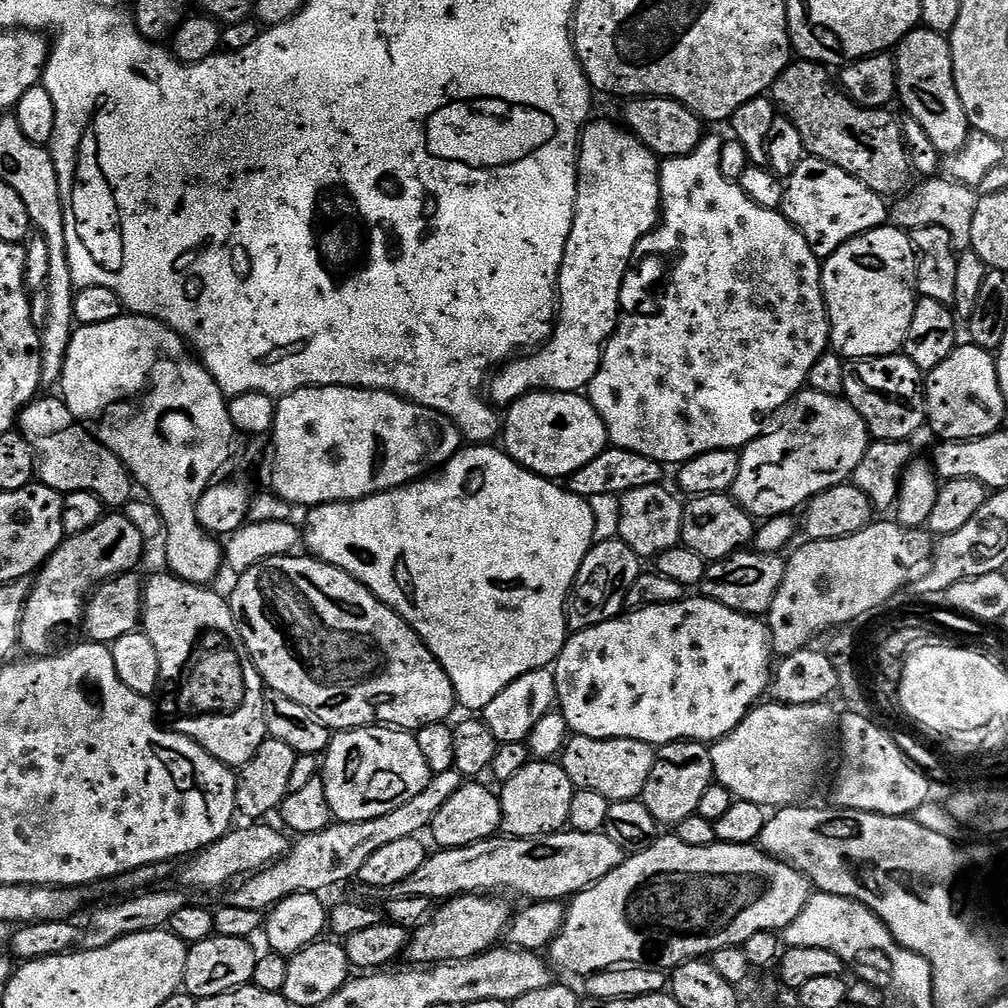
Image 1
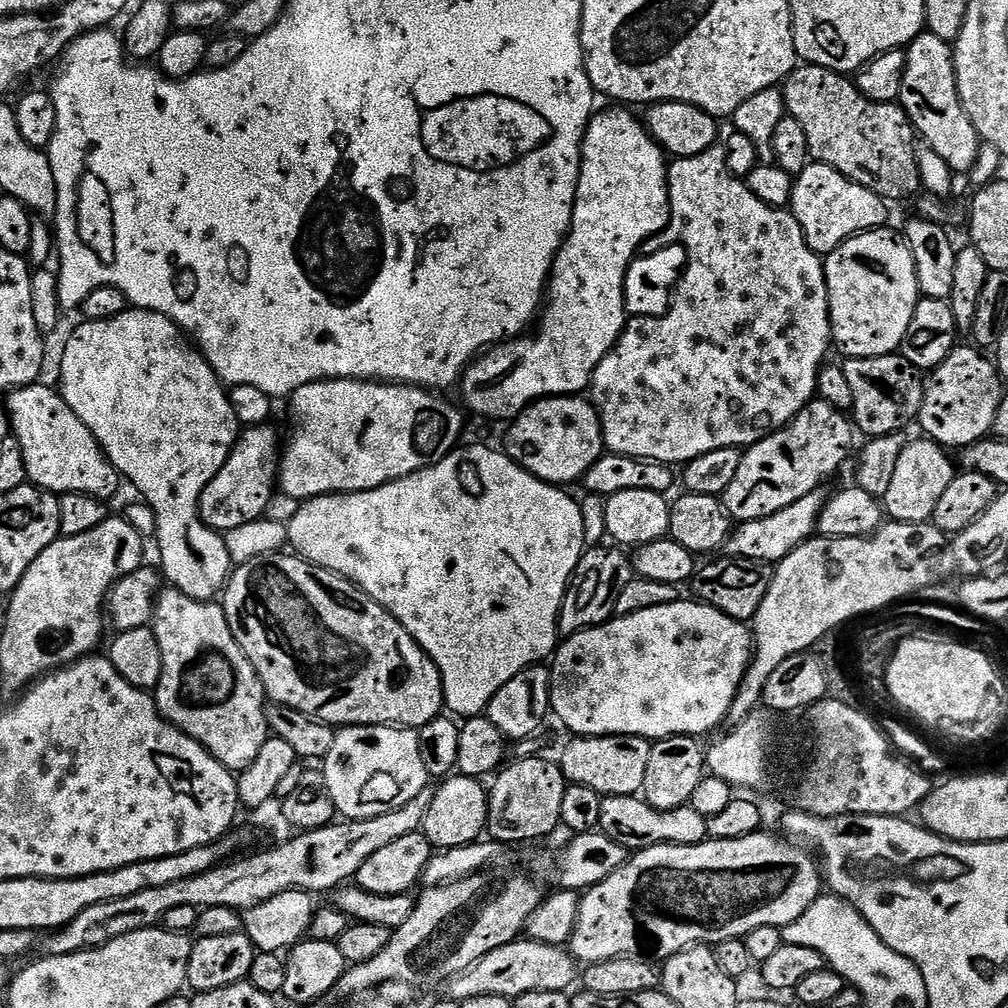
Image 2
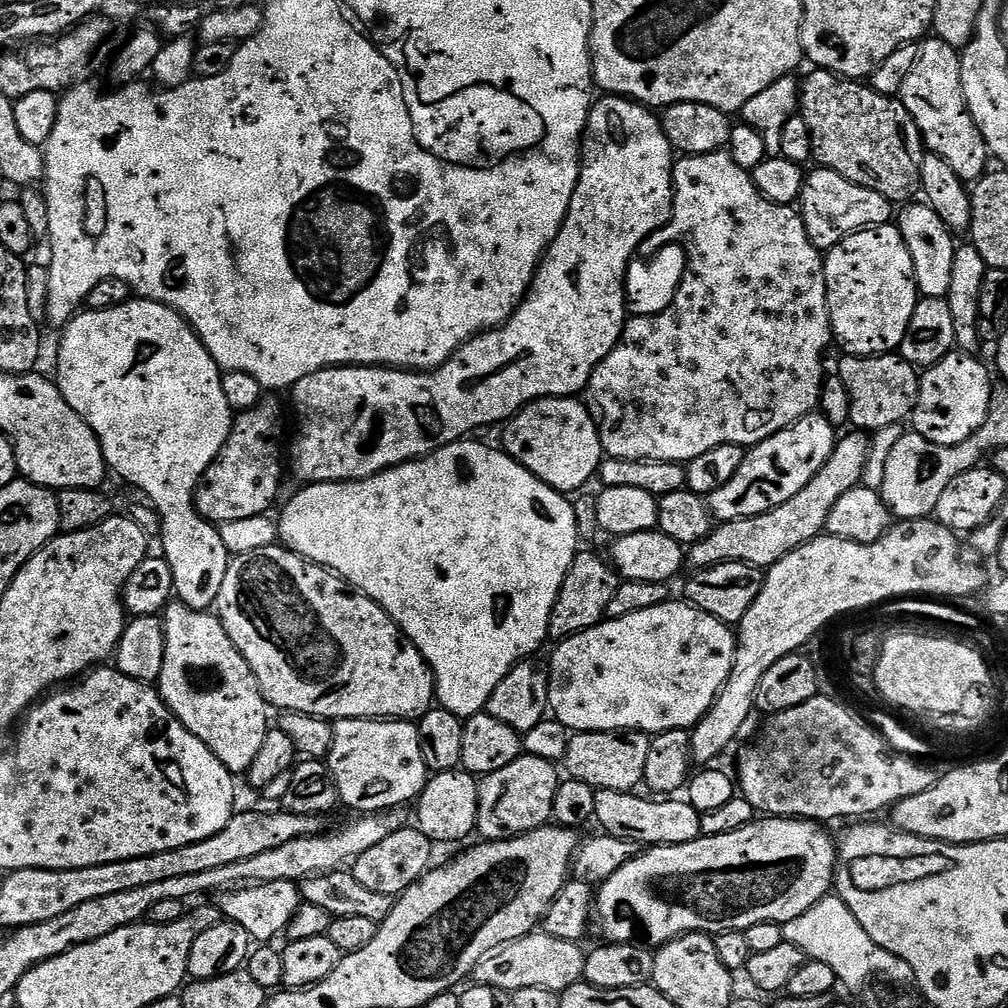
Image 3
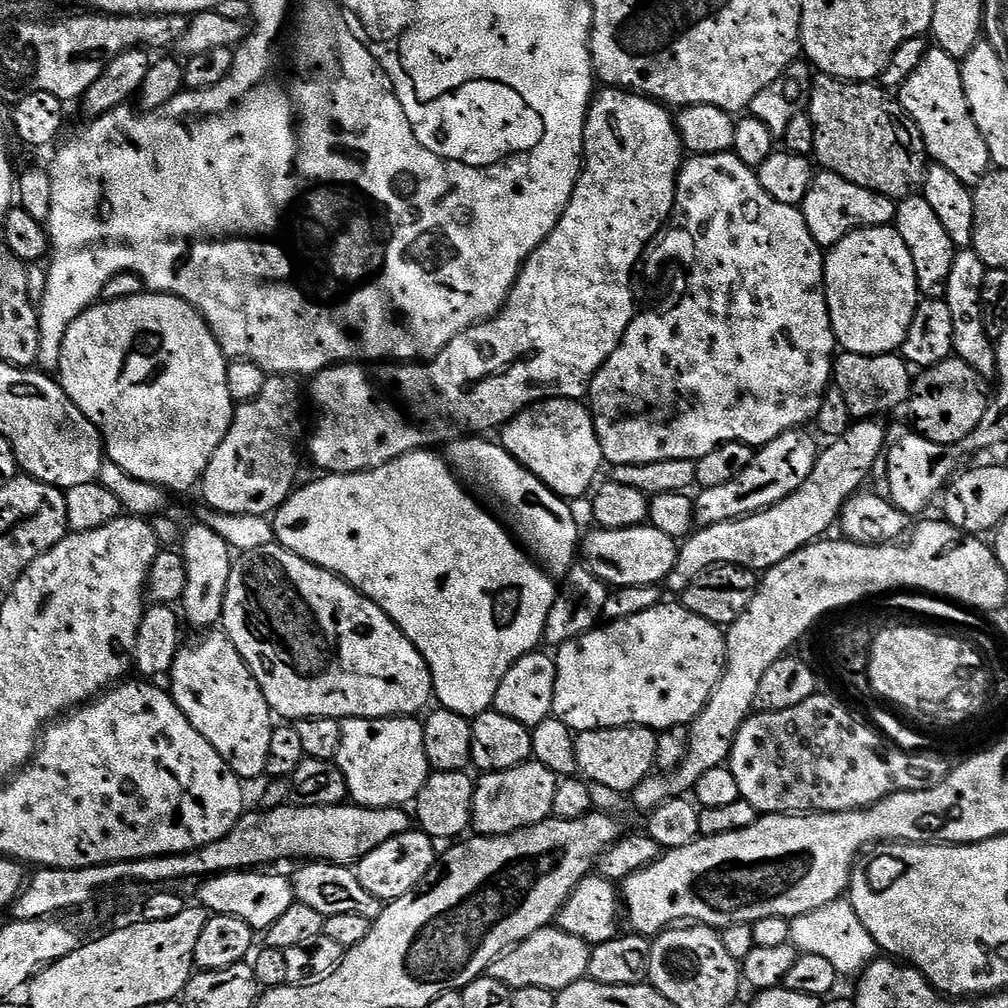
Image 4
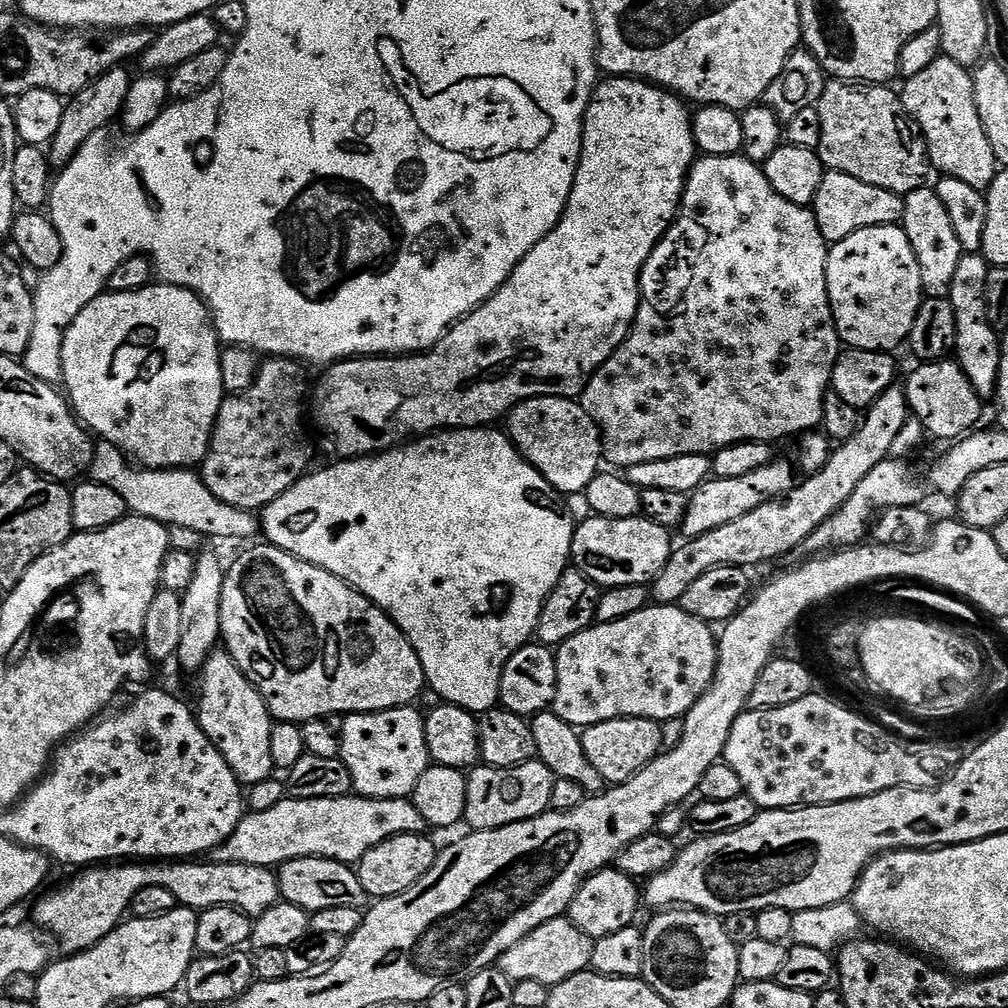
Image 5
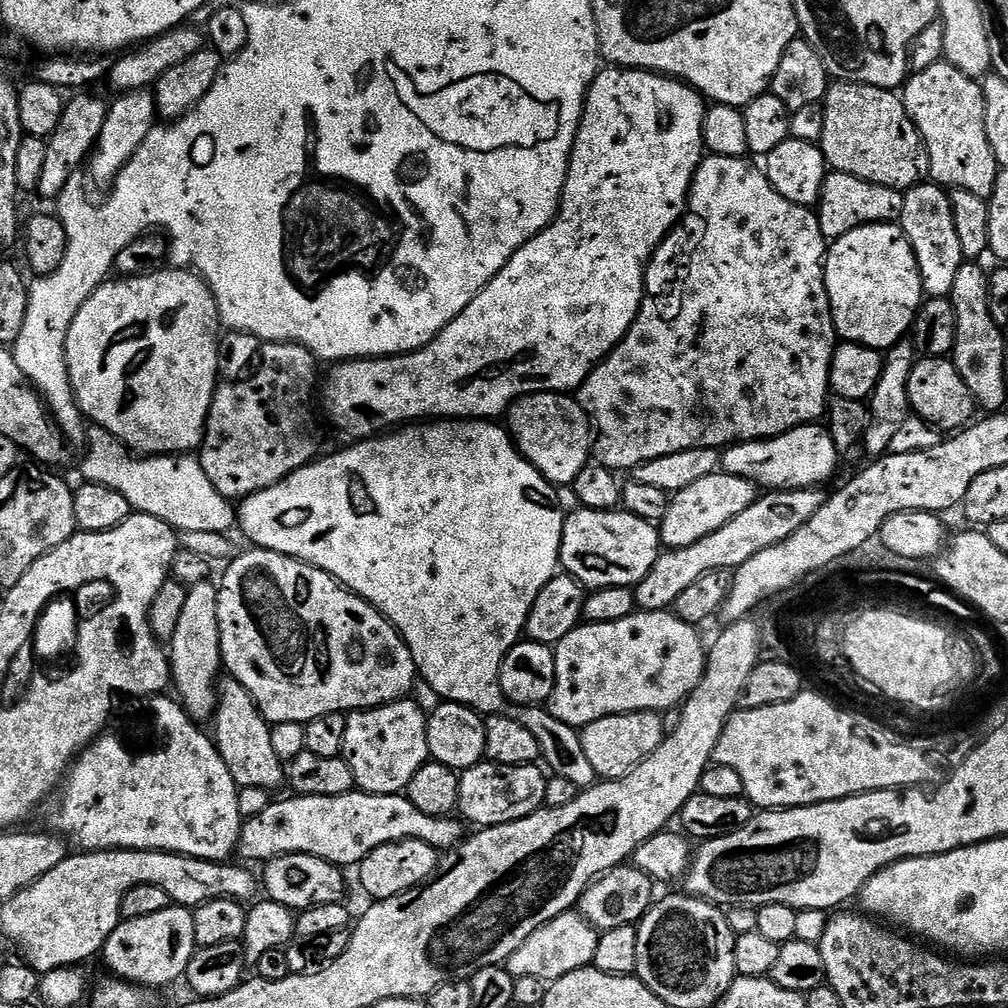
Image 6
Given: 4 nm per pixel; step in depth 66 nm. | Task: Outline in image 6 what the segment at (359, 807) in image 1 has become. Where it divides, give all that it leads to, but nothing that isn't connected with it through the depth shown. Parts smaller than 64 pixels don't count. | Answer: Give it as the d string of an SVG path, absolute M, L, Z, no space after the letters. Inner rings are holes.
M412 698L383 704L381 708L370 708L353 712L346 722L344 755L342 757L354 770L356 788L361 792L394 796L407 789L410 778L418 774L423 764L429 763L428 717Z

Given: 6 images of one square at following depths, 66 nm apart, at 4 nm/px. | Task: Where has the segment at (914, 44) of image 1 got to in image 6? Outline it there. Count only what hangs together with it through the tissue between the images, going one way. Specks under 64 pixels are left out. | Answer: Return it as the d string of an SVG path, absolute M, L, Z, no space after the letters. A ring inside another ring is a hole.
M941 62L930 70L912 72L903 85L902 99L928 151L931 179L948 190L991 196L998 165L986 138L983 87L953 64Z

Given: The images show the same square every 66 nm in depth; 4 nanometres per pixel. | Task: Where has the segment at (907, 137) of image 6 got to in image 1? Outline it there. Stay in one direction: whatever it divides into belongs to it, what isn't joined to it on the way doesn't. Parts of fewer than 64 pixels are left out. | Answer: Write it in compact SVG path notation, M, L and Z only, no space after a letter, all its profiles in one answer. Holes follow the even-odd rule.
M797 59L789 64L786 70L772 84L770 99L776 105L779 115L794 122L798 134L802 134L804 150L808 156L816 156L819 160L838 166L838 170L846 170L854 178L858 178L870 190L879 196L896 198L907 193L913 179L912 160L908 156L908 148L904 145L904 129L901 121L888 108L859 108L846 93L838 87L837 81L828 77L829 69L822 64L814 64L811 60Z

